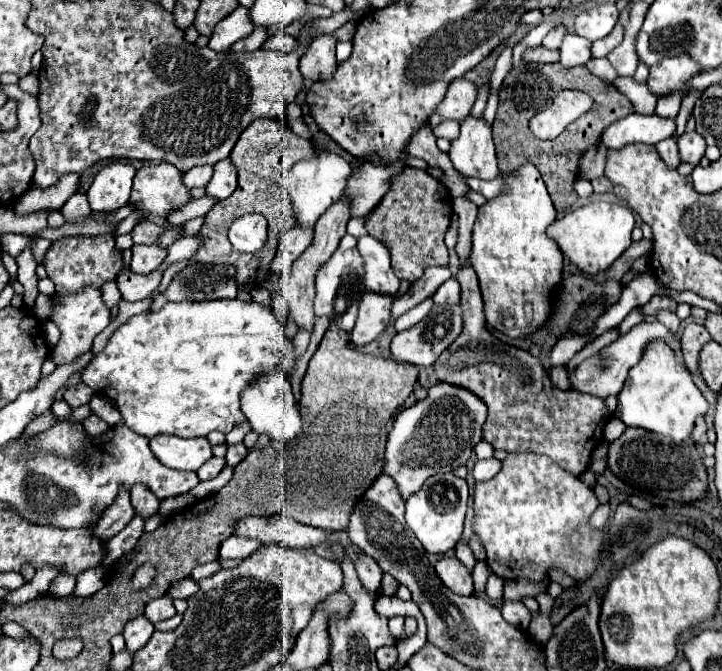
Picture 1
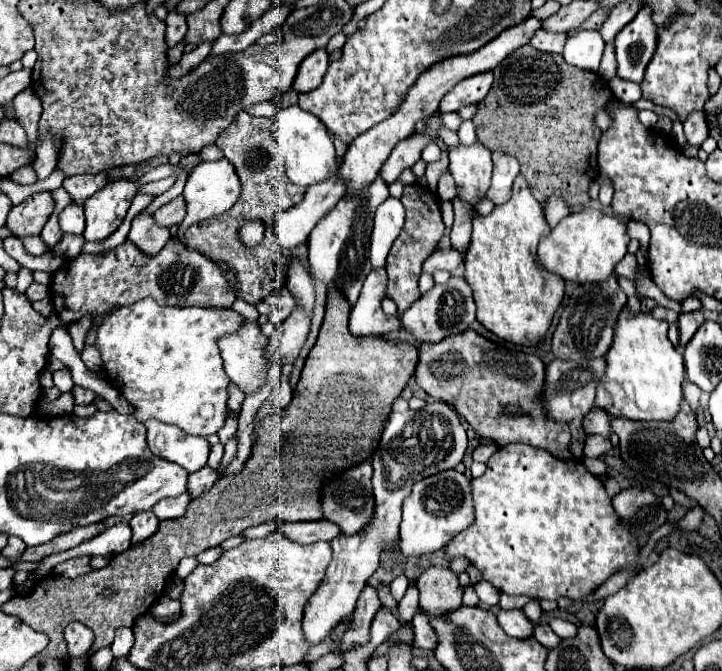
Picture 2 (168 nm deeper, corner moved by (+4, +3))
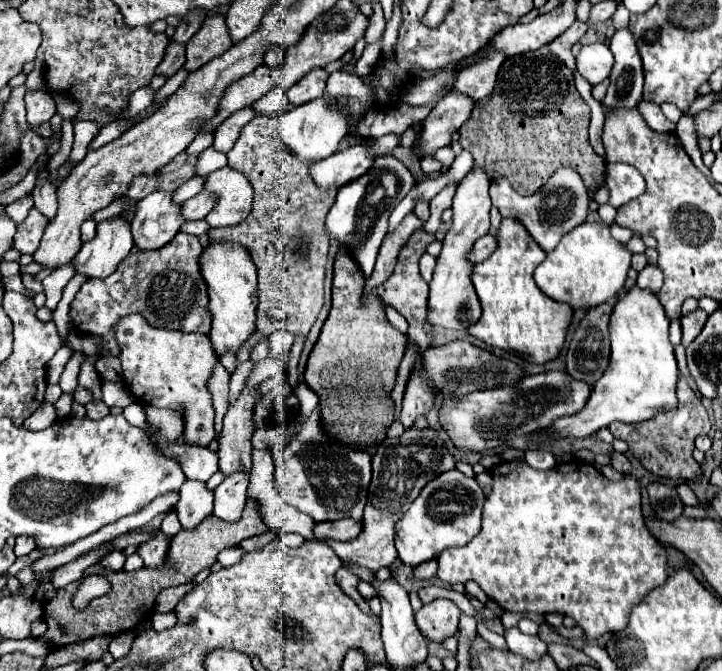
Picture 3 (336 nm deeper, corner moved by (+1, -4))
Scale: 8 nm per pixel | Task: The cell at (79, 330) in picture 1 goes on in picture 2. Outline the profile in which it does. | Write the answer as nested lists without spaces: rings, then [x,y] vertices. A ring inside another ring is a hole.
[[[61,368],[57,372],[53,372],[53,382],[61,392],[69,392],[73,388],[73,380],[71,380],[71,372],[69,368]]]

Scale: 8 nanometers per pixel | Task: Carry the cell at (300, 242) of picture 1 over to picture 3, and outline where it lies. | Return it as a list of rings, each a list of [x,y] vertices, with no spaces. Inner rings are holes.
[[[360,143],[348,149],[336,151],[324,161],[316,161],[310,167],[310,175],[316,181],[316,185],[324,189],[342,187],[344,183],[364,175],[372,167],[372,163],[374,163],[374,157],[370,149],[364,143]]]

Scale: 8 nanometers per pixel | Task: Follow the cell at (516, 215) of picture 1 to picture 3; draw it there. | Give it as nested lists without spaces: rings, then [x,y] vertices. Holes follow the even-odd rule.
[[[504,219],[497,241],[498,251],[494,251],[488,261],[478,263],[472,273],[482,317],[476,325],[468,327],[468,333],[494,349],[516,353],[528,363],[544,365],[560,355],[574,311],[566,303],[548,299],[536,287],[532,271],[546,259],[546,253],[532,243],[532,237],[520,223]]]

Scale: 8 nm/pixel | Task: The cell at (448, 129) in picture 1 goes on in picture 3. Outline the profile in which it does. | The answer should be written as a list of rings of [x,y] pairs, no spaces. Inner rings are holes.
[[[442,147],[442,149],[438,149],[438,151],[434,153],[434,157],[442,163],[444,169],[448,169],[448,167],[454,163],[454,157],[456,157],[456,155],[454,155],[454,151],[452,151],[450,147]]]

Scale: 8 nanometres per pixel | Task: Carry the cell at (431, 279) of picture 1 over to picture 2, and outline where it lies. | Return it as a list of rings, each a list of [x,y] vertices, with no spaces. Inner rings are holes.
[[[449,248],[449,250],[435,250],[425,262],[423,262],[423,272],[427,274],[433,274],[435,270],[457,270],[463,262],[463,256],[455,250],[455,248]]]

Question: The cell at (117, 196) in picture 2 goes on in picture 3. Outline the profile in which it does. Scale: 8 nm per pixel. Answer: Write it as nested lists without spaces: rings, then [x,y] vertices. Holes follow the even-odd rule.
[[[122,217],[102,221],[96,227],[96,237],[84,243],[72,259],[74,271],[88,279],[106,279],[116,271],[120,261],[126,259],[132,247],[130,225],[124,223]]]

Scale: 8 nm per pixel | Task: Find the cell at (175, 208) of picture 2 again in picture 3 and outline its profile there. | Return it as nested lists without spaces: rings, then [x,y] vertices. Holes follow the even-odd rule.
[[[202,191],[202,193],[198,193],[192,199],[188,199],[182,205],[182,215],[184,215],[186,221],[190,221],[190,219],[204,219],[212,211],[212,207],[216,205],[216,201],[218,201],[216,193]]]

